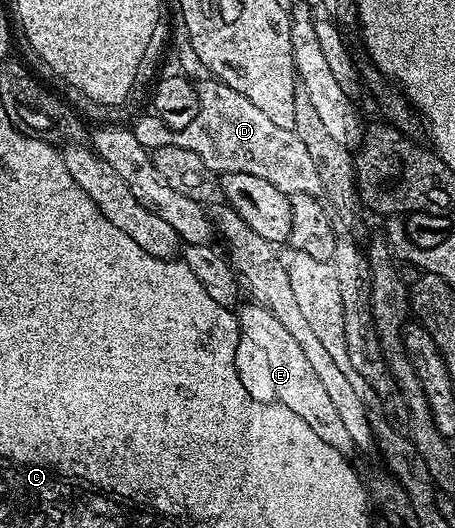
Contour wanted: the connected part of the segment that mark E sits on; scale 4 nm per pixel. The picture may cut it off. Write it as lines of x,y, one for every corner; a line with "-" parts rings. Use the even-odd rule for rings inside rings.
253,301
243,302
237,310
238,345
234,365
245,391
257,402
268,402
288,407
304,420
324,443
342,446
342,449
354,449
356,443
350,438
352,429
340,420
332,399
324,388
324,383
316,376
300,344
295,341
282,321
268,308

